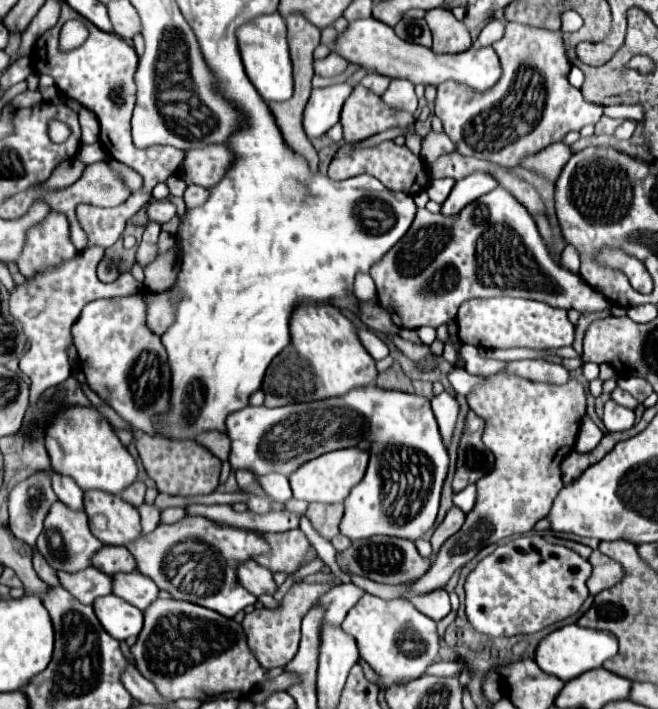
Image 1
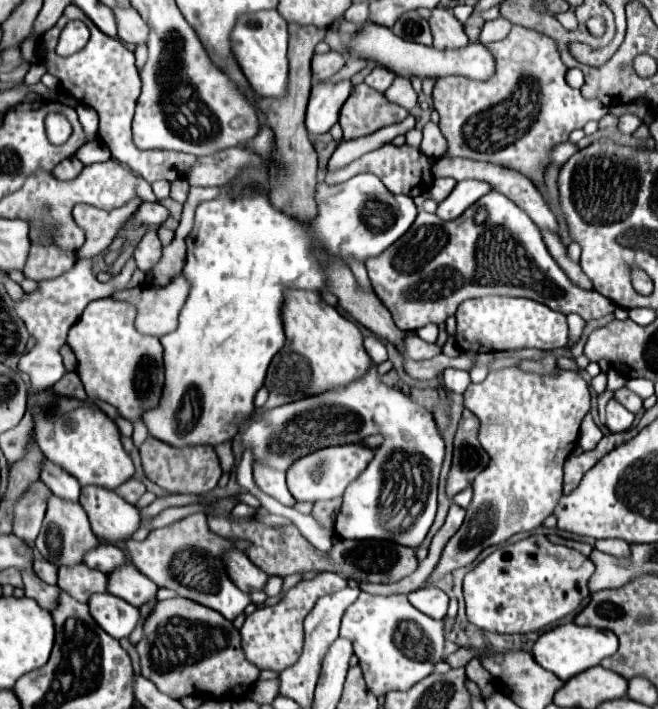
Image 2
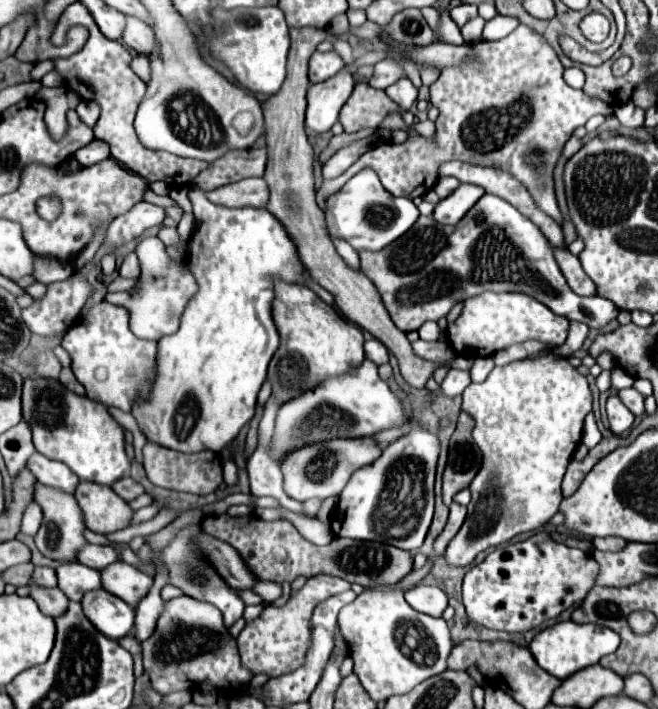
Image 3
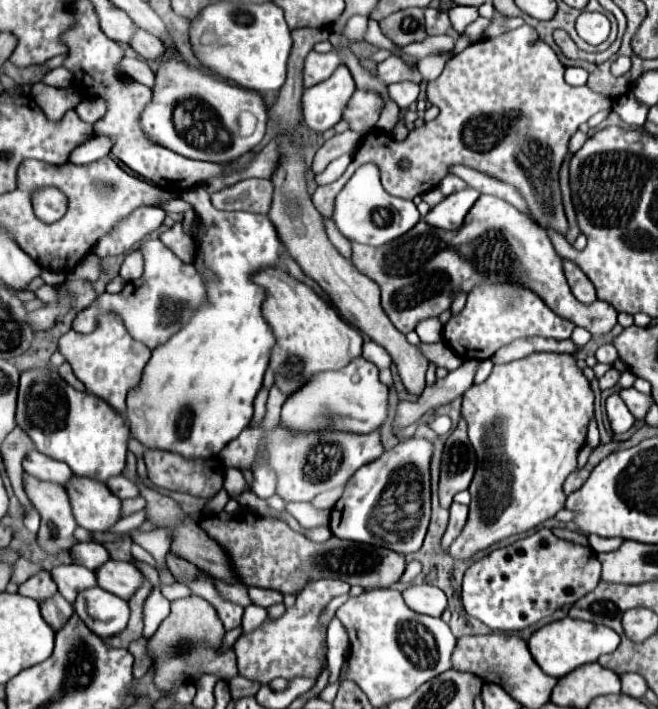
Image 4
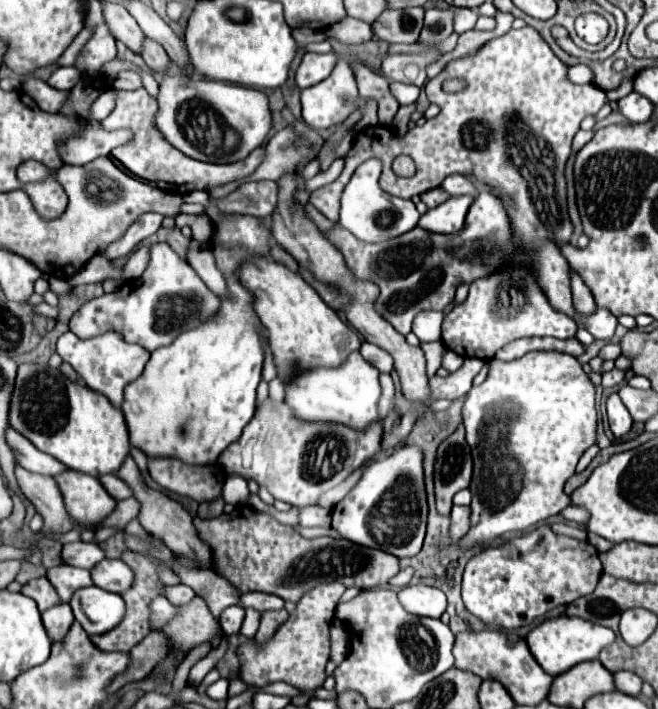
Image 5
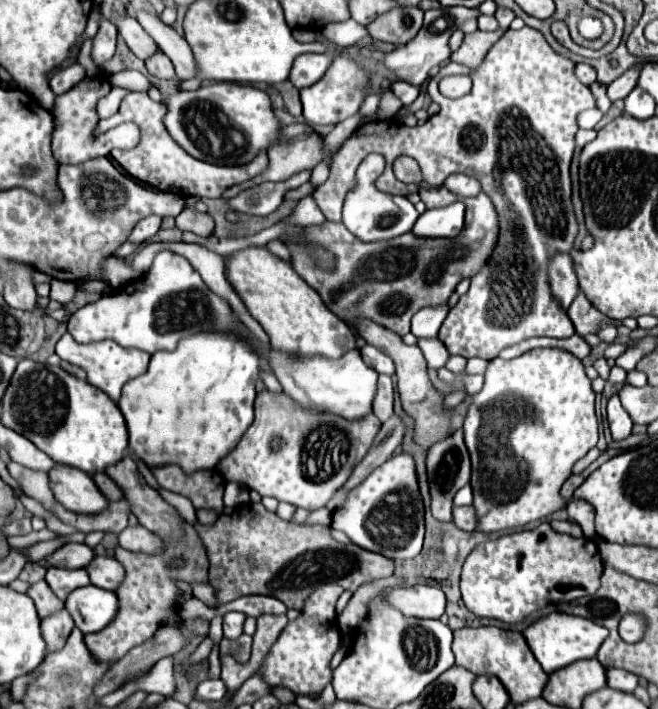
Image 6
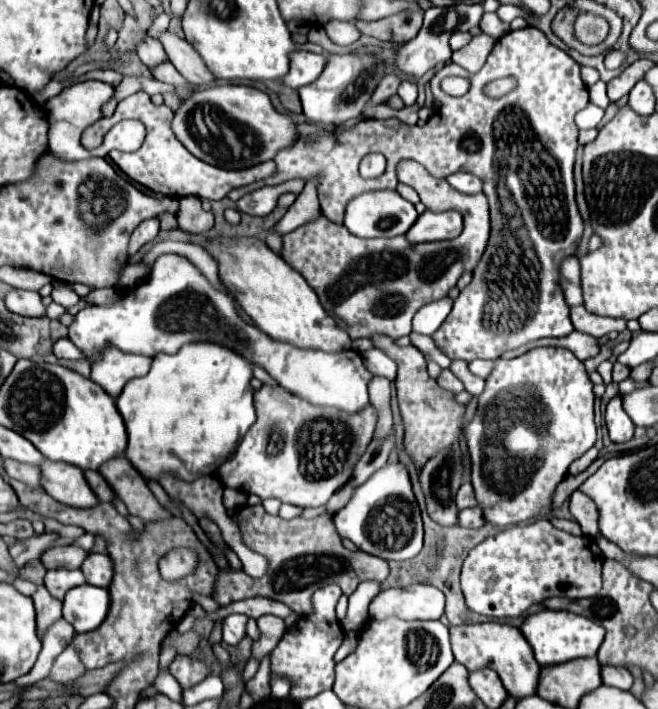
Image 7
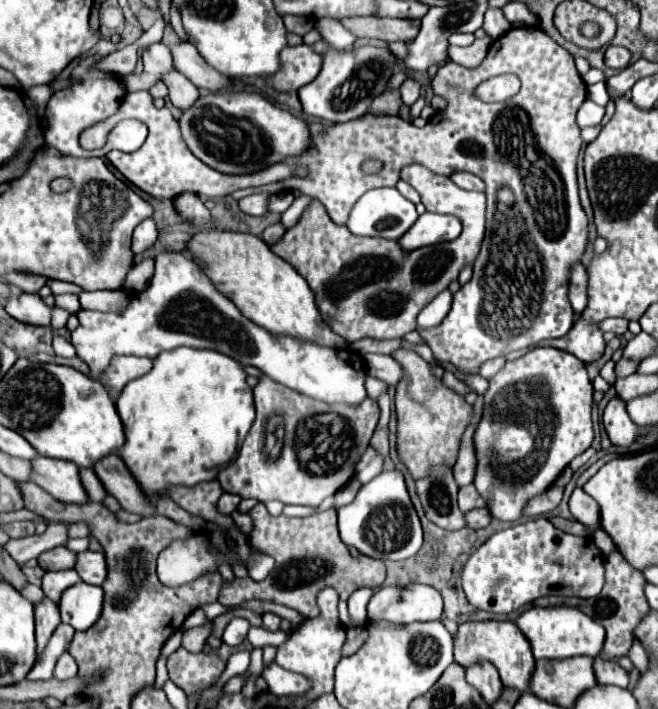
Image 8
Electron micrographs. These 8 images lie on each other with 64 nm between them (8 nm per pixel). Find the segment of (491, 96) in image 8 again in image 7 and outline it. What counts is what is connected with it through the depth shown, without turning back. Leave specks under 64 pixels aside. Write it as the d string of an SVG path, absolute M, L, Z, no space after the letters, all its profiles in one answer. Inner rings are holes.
M506 78L506 80L498 80L498 82L492 82L492 84L486 88L486 92L488 92L490 96L502 96L502 94L510 92L512 88L514 88L514 80Z

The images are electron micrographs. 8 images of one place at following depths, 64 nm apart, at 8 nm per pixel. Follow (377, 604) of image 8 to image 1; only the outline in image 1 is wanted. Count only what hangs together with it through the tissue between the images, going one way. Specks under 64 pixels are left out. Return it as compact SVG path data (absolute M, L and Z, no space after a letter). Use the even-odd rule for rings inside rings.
M434 590L434 592L424 594L424 596L414 596L412 604L422 614L426 614L428 618L434 618L436 622L442 620L450 612L450 600L448 600L448 592L446 590Z

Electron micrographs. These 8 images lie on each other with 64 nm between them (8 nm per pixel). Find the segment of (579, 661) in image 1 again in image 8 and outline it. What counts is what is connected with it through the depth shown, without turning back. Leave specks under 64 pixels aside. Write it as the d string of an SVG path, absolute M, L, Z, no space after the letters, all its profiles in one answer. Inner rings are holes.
M550 606L550 608L530 608L518 620L518 628L528 638L536 660L564 660L572 656L598 656L604 644L604 628L590 616L582 614L578 608L570 606Z

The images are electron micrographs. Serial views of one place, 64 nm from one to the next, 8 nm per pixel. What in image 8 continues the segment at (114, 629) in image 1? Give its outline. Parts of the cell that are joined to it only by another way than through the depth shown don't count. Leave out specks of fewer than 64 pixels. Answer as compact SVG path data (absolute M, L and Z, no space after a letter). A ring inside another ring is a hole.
M78 582L78 586L72 586L60 598L62 622L70 624L74 630L80 632L88 630L100 618L102 602L104 602L104 590L100 586Z

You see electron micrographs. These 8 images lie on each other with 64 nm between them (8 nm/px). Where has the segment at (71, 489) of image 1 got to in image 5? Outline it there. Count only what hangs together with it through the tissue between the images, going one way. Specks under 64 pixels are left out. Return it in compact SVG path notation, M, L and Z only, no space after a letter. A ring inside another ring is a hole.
M12 428L6 432L6 442L16 452L18 464L22 468L26 468L28 472L44 474L44 476L52 476L52 478L66 472L66 466L62 462L58 462L56 458L52 458L44 452L38 452L36 446L32 442L28 442L28 438L24 438L20 432L16 432Z

